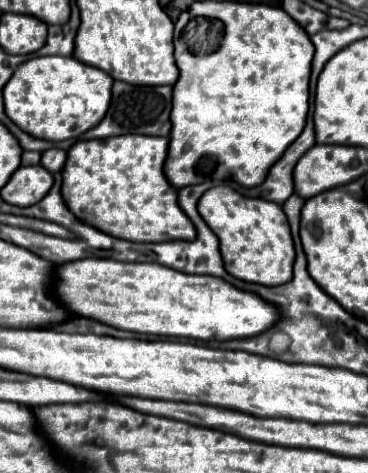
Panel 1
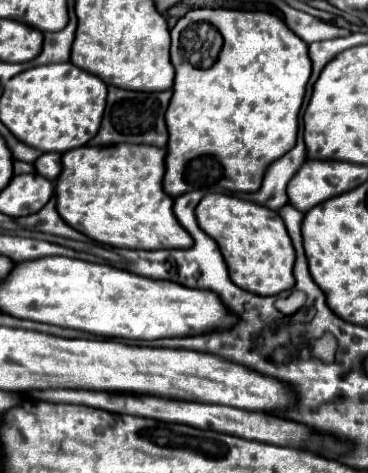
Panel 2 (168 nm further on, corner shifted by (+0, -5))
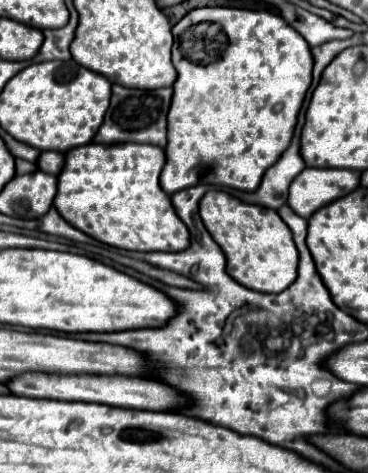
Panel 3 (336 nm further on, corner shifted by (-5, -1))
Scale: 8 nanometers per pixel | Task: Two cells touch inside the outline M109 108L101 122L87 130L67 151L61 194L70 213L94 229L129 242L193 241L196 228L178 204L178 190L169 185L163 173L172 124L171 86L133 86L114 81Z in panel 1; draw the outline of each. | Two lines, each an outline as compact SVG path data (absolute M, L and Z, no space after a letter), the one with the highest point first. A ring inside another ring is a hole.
M114 81L109 108L101 122L93 129L87 130L80 139L108 139L126 134L138 134L157 137L168 137L172 124L170 113L172 110L171 86L133 86L127 82Z
M126 134L108 139L76 139L67 151L61 194L70 213L94 229L129 242L193 241L196 228L178 204L178 190L169 185L163 173L169 137Z

